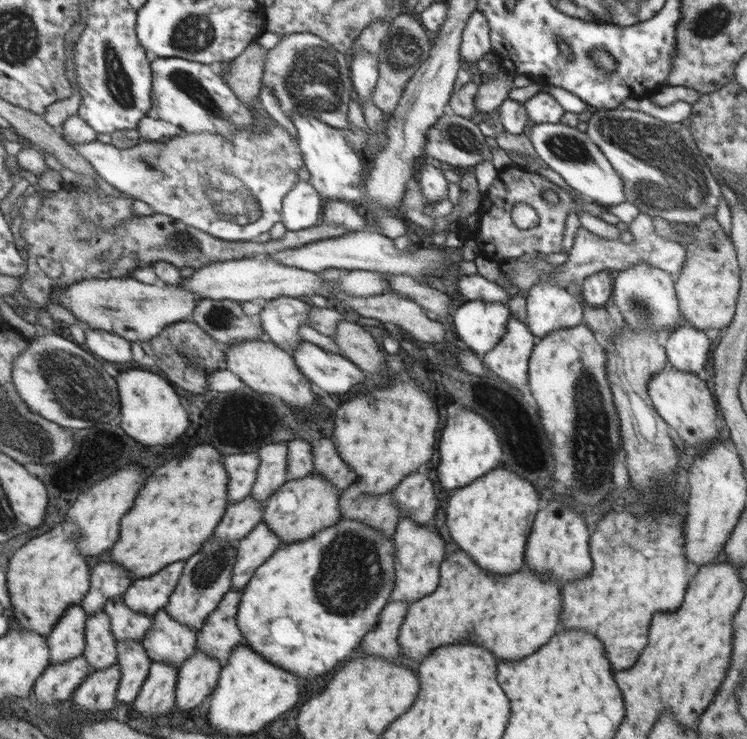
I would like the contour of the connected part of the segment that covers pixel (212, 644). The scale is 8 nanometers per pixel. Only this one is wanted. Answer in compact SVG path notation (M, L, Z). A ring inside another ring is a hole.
M231 589L218 609L210 615L197 633L197 648L218 659L224 666L229 654L243 640L237 623L238 605L243 589Z

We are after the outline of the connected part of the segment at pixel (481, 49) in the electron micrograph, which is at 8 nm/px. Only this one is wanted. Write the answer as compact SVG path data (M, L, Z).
M475 11L464 27L463 57L465 62L476 65L484 54L492 51L491 27L482 12Z

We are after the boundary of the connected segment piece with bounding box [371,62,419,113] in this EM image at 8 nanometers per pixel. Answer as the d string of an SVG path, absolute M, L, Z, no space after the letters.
M386 62L379 64L379 78L371 100L384 113L392 113L398 107L399 100L406 91L407 84L414 78L418 66L406 70L394 70Z

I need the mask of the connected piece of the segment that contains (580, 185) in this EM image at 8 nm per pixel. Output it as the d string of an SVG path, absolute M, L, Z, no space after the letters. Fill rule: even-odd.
M544 122L530 125L527 134L536 154L554 172L558 172L574 190L586 197L589 196L594 202L602 206L612 206L625 201L621 176L616 174L610 161L587 133L562 123L550 124Z

